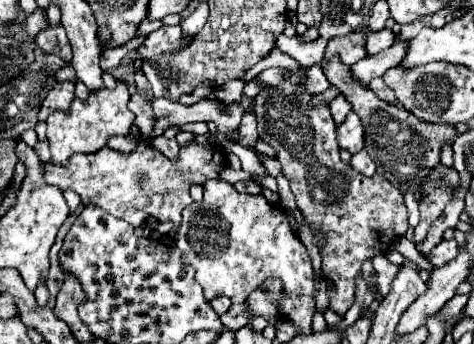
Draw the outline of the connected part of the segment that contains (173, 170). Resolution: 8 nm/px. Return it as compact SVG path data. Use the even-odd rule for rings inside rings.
M140 141L136 151L130 155L122 155L106 147L98 153L70 157L68 167L46 163L44 177L48 185L60 187L60 191L76 191L82 197L84 205L98 205L106 213L124 219L132 227L144 225L148 215L154 215L158 221L170 221L174 225L170 235L176 235L182 223L182 211L190 205L190 187L204 185L206 179L218 178L218 173L224 167L226 157L218 143L198 145L194 141L182 147L178 161L172 163L152 145ZM140 177L144 177L142 183L138 183Z

